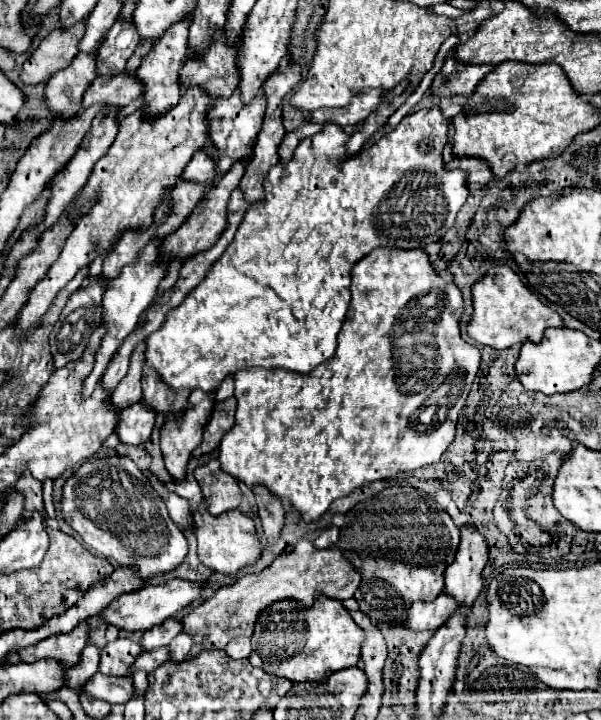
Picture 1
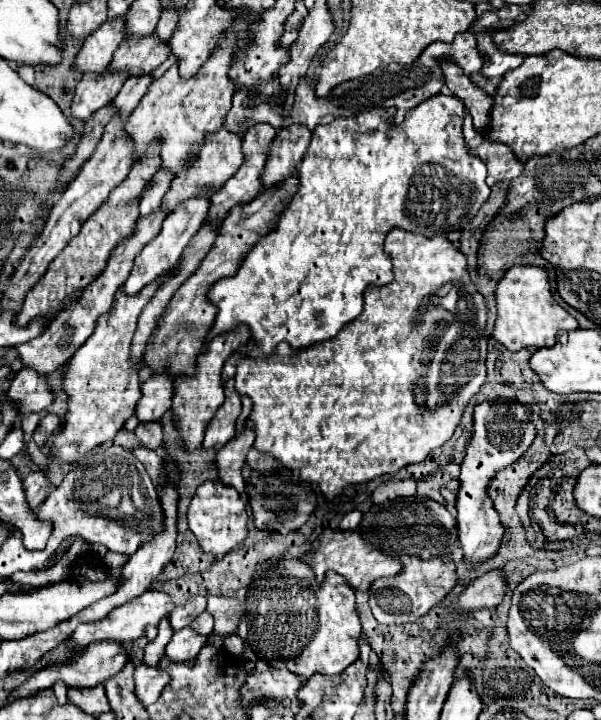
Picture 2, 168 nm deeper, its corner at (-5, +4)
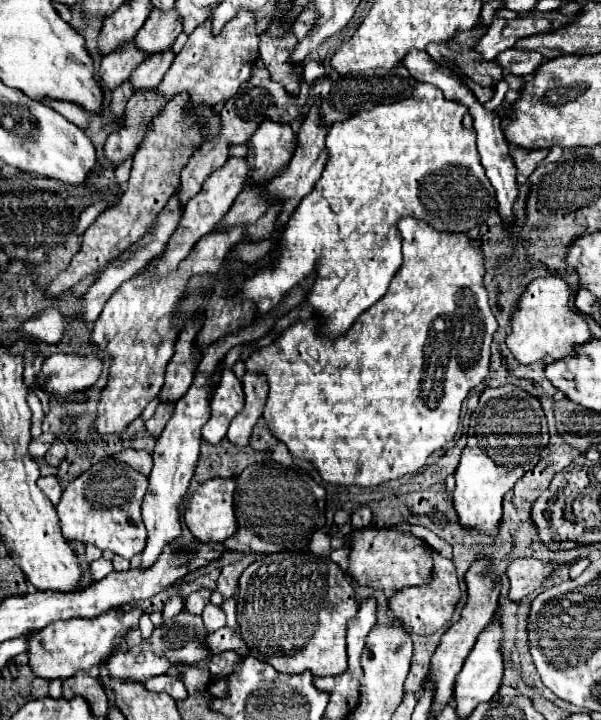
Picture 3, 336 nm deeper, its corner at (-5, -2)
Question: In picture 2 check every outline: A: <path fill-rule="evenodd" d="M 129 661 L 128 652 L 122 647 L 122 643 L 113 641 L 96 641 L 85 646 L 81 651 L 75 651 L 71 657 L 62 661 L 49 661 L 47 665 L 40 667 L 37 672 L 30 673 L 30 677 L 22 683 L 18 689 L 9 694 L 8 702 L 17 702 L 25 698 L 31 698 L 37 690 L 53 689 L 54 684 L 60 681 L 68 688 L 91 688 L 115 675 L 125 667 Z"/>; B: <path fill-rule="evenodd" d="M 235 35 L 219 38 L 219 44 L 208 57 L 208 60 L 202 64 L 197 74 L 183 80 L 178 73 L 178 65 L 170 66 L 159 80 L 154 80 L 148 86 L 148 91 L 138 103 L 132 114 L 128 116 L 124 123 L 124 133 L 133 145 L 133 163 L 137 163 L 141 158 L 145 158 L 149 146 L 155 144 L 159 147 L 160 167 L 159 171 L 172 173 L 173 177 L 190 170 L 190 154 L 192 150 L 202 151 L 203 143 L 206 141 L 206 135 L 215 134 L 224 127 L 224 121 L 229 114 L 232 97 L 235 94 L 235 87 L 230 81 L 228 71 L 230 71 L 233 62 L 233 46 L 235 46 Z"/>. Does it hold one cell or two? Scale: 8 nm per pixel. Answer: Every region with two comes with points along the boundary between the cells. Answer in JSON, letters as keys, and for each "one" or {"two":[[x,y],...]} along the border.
{"A":"one","B":"one"}

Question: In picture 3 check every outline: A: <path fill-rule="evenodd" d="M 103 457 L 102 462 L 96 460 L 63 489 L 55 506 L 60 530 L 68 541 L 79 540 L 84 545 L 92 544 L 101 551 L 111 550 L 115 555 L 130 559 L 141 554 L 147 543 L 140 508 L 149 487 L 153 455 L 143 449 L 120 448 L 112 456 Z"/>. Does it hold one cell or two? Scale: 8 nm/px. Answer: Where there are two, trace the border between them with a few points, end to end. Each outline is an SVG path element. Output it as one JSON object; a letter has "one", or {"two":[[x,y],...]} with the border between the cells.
{"A":{"two":[[112,456],[130,466],[147,476]]}}

